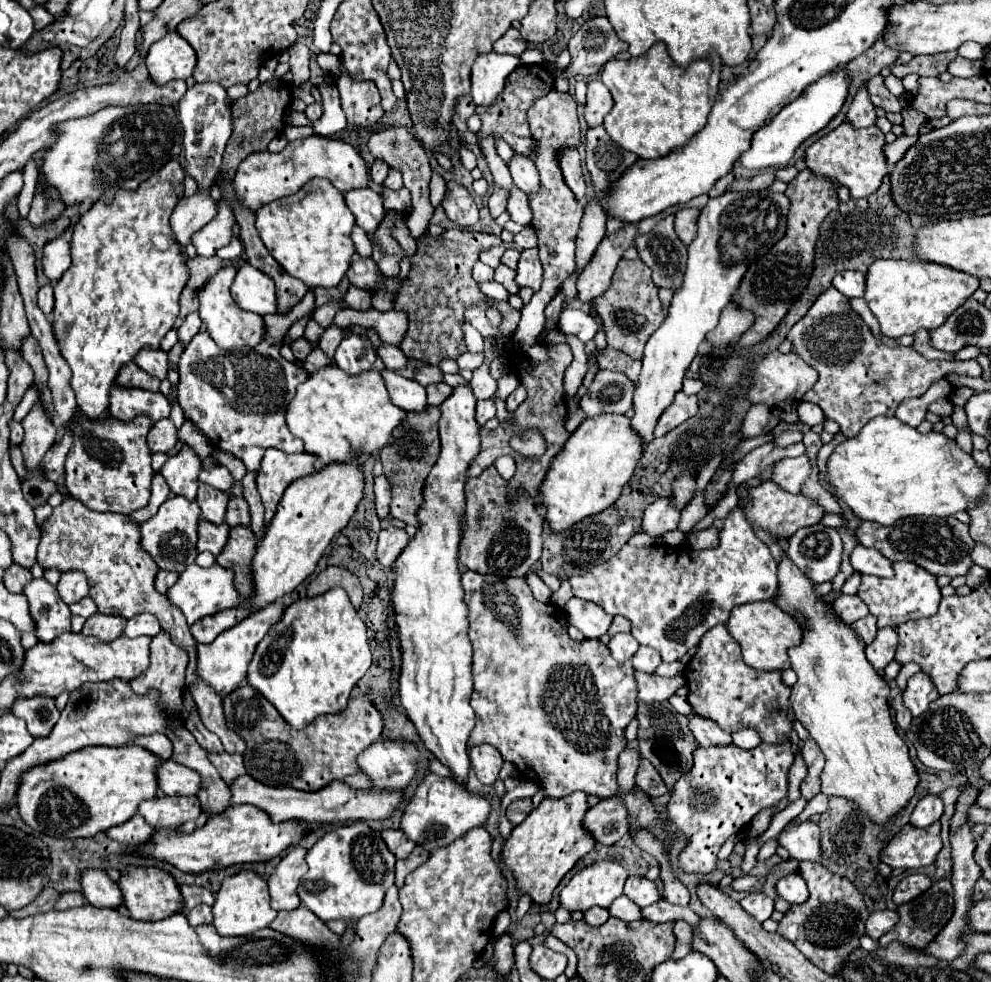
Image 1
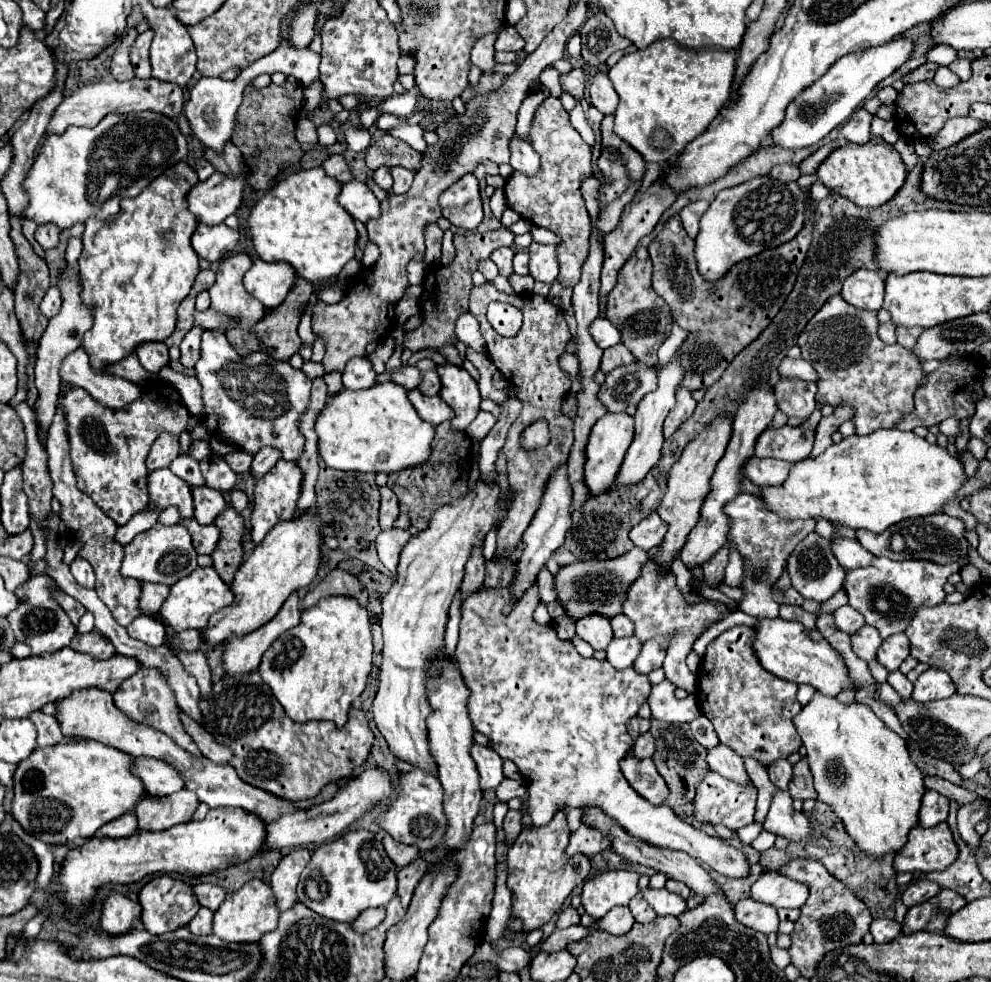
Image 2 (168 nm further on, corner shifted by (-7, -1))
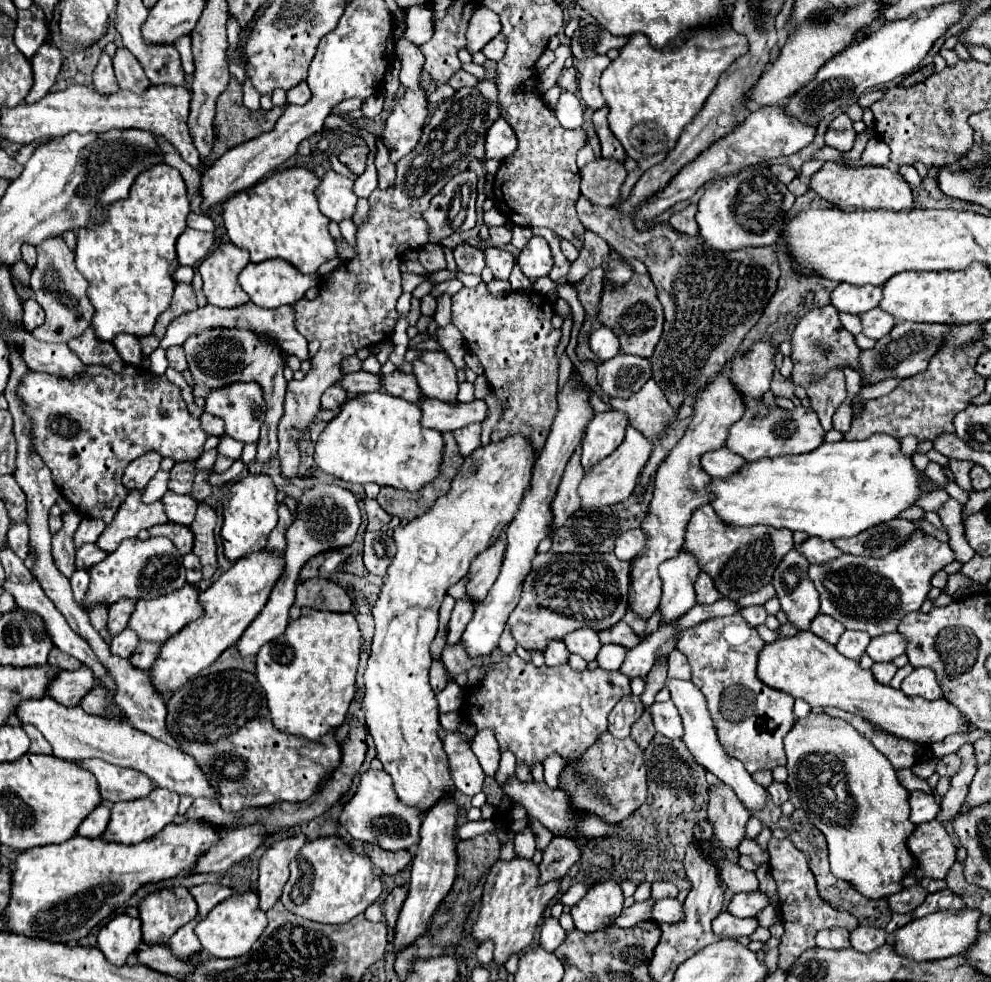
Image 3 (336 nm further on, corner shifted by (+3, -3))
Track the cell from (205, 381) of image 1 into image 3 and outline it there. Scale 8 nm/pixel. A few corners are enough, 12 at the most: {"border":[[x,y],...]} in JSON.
{"border":[[256,382],[210,390],[204,412],[238,442],[258,442],[266,400]]}

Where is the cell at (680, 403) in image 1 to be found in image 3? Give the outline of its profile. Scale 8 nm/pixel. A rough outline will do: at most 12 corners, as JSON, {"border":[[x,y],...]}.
{"border":[[650,378],[628,400],[610,404],[656,438],[678,416]]}

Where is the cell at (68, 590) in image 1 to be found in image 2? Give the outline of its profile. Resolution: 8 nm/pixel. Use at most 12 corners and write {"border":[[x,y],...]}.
{"border":[[76,556],[70,572],[84,588],[94,588],[94,570]]}

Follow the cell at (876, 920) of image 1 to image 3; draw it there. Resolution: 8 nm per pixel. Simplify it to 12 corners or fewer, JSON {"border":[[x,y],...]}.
{"border":[[858,926],[850,932],[852,948],[872,952],[886,942],[886,930]]}

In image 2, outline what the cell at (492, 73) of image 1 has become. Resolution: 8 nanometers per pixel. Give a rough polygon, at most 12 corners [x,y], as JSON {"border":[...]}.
{"border":[[496,32],[484,34],[472,48],[472,64],[494,68]]}

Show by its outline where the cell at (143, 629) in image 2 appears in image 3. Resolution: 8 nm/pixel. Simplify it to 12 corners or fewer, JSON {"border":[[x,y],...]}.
{"border":[[122,630],[110,640],[112,654],[130,658],[140,638],[134,630]]}

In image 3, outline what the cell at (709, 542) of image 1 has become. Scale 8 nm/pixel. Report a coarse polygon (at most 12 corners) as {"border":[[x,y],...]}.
{"border":[[702,572],[694,584],[698,604],[720,600],[714,580]]}

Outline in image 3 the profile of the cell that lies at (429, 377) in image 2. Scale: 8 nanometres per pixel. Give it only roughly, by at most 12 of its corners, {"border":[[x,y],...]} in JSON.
{"border":[[396,370],[382,376],[388,394],[418,402],[422,398],[414,374]]}

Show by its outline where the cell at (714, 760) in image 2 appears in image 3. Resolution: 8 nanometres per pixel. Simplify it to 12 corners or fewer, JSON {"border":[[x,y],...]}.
{"border":[[710,784],[708,820],[718,840],[736,848],[750,818],[744,802]]}

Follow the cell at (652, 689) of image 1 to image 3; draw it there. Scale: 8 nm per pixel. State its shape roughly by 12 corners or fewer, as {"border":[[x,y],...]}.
{"border":[[674,702],[648,706],[654,728],[682,738],[682,718]]}

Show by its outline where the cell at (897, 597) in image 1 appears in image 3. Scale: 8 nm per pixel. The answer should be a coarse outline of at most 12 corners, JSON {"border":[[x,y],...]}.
{"border":[[920,532],[886,558],[810,566],[822,614],[896,632],[954,560]]}

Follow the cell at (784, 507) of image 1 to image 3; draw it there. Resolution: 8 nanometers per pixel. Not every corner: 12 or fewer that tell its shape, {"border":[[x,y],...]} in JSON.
{"border":[[706,504],[684,550],[722,596],[770,584],[792,530],[726,526]]}

